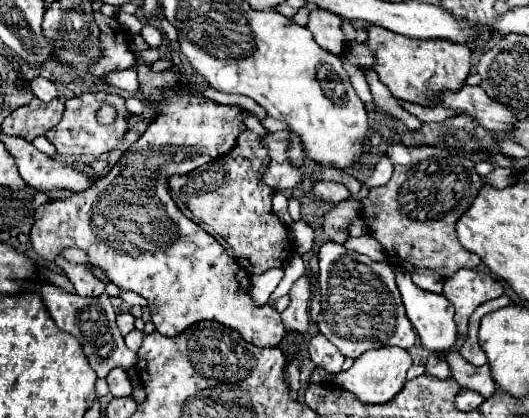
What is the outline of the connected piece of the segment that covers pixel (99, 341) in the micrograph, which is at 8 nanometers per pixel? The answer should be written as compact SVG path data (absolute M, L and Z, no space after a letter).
M42 285L42 301L46 311L52 315L52 321L66 333L74 335L88 357L90 367L96 371L96 377L106 377L112 369L122 367L128 371L136 363L136 353L124 345L124 337L116 327L116 313L110 303L110 295L102 295L98 299L88 299L80 295L70 295L56 285Z

